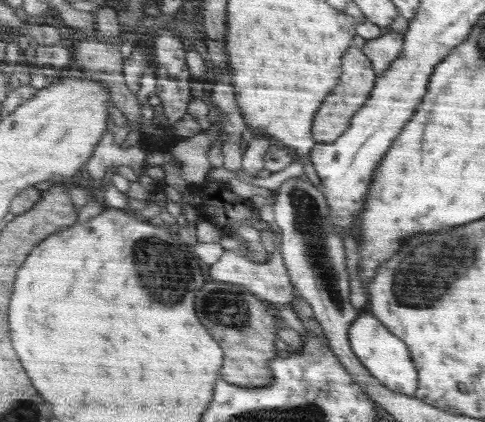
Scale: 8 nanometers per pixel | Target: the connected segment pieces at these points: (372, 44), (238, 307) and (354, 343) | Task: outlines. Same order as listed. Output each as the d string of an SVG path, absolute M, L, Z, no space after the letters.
M387 29L380 38L365 42L361 49L368 57L371 57L376 75L382 75L393 62L403 47L403 36L394 30Z
M209 281L204 292L200 292L200 300L196 300L196 308L200 308L200 320L204 320L204 326L214 328L208 332L224 344L224 380L244 388L262 388L271 384L275 376L272 376L268 362L278 356L274 346L278 336L274 320L262 300L240 284Z
M366 311L360 314L359 318L351 325L350 346L352 352L367 367L368 372L375 376L380 383L392 389L392 392L410 396L420 388L418 386L420 376L416 374L416 368L412 364L412 358L410 358L406 344L400 338L396 338L394 333L388 330L386 325L372 313Z

